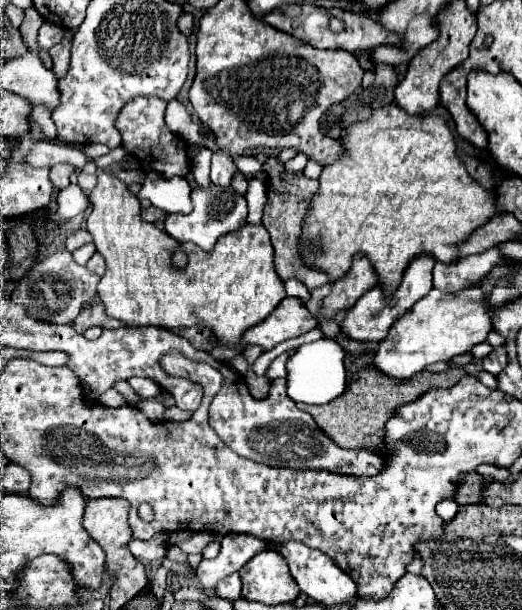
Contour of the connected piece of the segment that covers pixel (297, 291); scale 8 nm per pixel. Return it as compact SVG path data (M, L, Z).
M286 280L284 282L284 288L286 288L286 292L288 292L288 296L294 296L294 298L298 298L300 302L308 302L310 300L310 290L306 288L306 286L302 286L302 282L298 282L298 280Z

